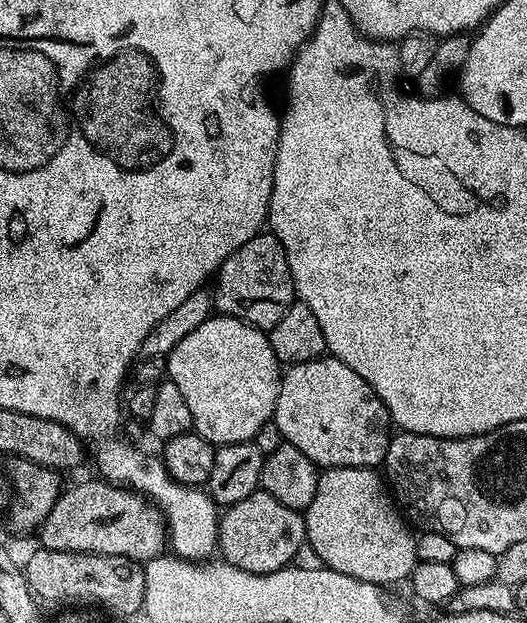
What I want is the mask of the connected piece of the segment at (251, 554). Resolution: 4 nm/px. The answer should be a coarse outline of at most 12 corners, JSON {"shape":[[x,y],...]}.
{"shape":[[260,488],[222,511],[222,561],[254,574],[292,565],[304,515]]}

